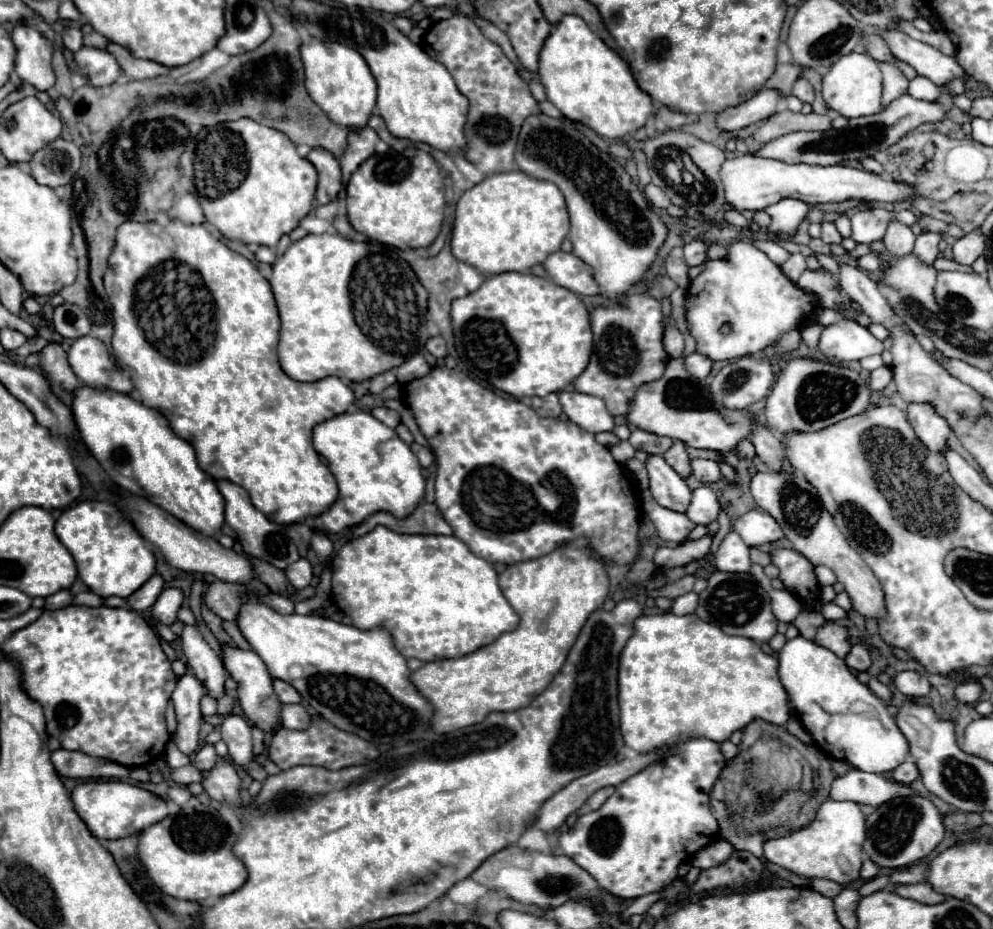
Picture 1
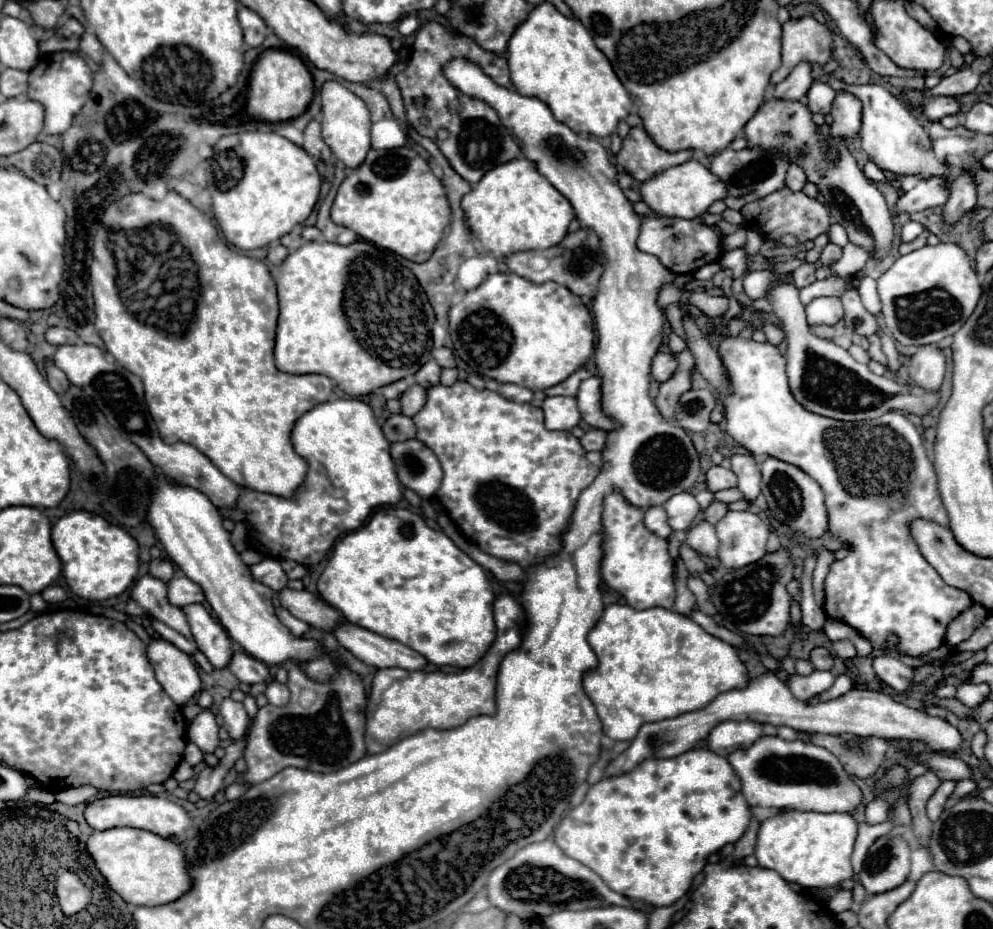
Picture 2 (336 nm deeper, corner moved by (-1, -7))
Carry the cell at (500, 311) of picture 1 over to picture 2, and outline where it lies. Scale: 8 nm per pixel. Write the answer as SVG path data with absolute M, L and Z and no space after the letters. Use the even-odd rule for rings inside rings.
M514 272L490 274L476 290L466 292L462 302L450 308L448 318L456 354L474 374L500 384L518 384L530 390L552 388L584 366L594 350L594 320L578 296L554 282L532 284L522 276L514 276Z

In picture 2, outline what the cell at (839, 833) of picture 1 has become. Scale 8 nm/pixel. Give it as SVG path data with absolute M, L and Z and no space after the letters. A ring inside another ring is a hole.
M784 810L778 816L760 824L756 858L762 868L776 870L786 882L800 884L804 888L828 888L838 886L854 876L850 856L858 834L858 822L848 812L800 812Z

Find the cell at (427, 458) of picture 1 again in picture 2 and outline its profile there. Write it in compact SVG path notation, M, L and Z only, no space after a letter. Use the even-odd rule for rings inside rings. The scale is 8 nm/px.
M414 438L392 444L390 454L394 458L400 484L422 498L432 498L442 480L442 468L434 452Z

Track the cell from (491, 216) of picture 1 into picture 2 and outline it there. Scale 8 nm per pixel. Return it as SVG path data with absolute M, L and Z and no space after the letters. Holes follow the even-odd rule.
M526 158L510 160L486 172L486 176L478 184L474 184L472 190L462 198L462 210L464 210L466 226L476 234L484 250L490 256L500 260L516 252L542 250L542 248L552 248L554 244L560 244L568 232L568 224L574 220L574 210L570 202L542 174L538 174L534 164L530 164L530 160Z

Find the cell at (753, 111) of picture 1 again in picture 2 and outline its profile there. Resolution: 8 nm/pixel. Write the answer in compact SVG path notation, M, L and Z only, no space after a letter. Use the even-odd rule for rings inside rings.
M798 64L798 68L794 68L784 82L780 82L772 88L772 98L800 100L800 98L806 96L810 84L812 84L810 64Z

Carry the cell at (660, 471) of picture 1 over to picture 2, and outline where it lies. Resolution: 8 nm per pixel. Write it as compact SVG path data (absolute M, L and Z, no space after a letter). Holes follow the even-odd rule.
M650 506L646 510L646 516L644 516L644 524L650 532L658 534L660 538L668 538L672 534L672 528L668 524L668 516L666 516L666 510L664 506Z

